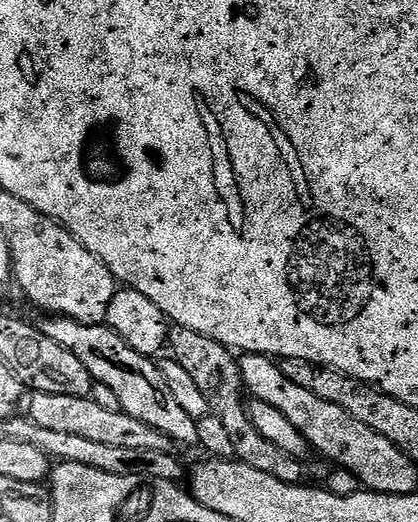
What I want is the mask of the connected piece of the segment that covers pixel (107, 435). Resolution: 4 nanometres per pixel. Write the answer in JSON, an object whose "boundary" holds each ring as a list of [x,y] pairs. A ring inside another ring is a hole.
{"boundary":[[[36,390],[26,399],[25,414],[37,424],[41,424],[41,428],[69,432],[73,436],[82,436],[84,440],[93,440],[93,444],[109,444],[112,448],[142,448],[166,454],[175,454],[177,450],[177,443],[165,432],[151,428],[149,424],[145,424],[145,420],[137,420],[124,410],[101,408],[101,404],[97,404],[92,398],[57,396],[53,392]]]}

